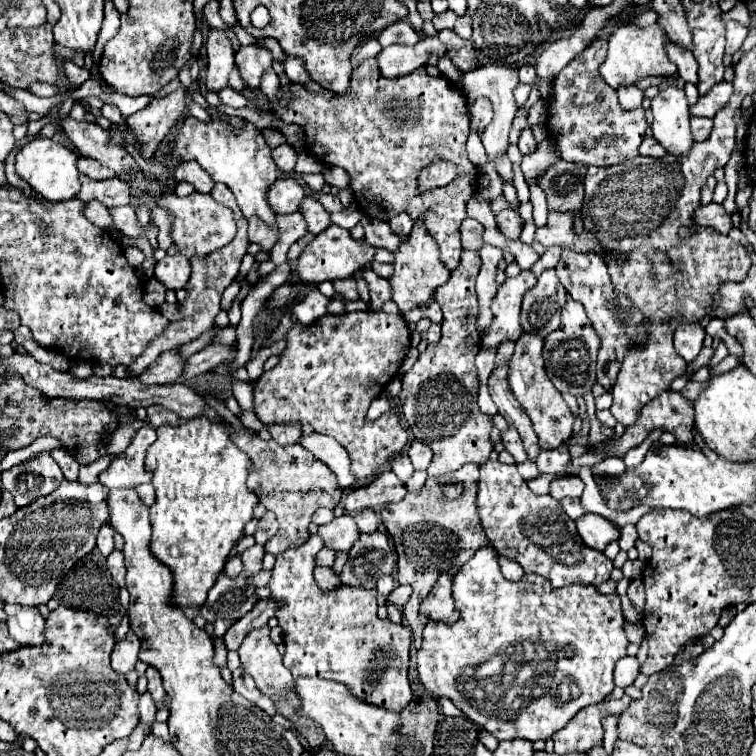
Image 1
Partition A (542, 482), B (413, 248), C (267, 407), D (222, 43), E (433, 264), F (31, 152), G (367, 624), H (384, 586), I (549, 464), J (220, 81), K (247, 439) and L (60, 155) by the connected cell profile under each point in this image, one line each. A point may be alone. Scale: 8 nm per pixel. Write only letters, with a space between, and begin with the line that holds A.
A
B E
C
D J
F L
G
H
I
K

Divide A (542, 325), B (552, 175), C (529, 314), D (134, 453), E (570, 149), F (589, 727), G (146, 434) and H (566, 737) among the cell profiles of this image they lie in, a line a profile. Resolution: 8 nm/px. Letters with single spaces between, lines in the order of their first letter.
A C
B
D G
E
F H

